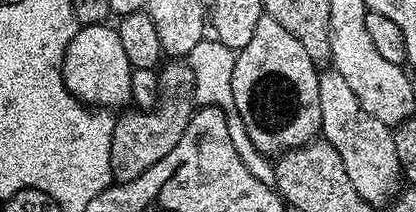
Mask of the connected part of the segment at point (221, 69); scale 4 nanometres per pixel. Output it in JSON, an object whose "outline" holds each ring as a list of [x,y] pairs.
{"outline":[[[206,37],[191,49],[187,56],[189,68],[193,71],[193,98],[202,107],[220,107],[227,115],[227,123],[231,129],[231,141],[235,141],[235,153],[243,157],[243,161],[259,177],[259,181],[273,185],[277,178],[273,172],[274,164],[263,152],[255,149],[255,141],[247,137],[247,129],[243,125],[243,117],[239,117],[235,109],[235,93],[231,89],[231,73],[235,73],[236,54],[227,45],[223,45],[216,37]]]}

